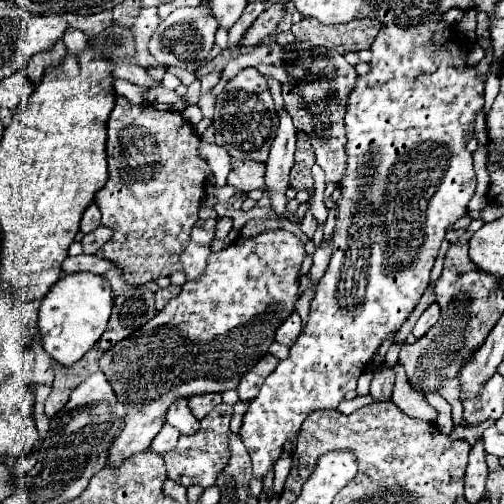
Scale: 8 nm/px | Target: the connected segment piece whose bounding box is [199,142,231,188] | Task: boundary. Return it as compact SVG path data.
M201 142L199 152L209 162L211 170L215 174L215 186L219 186L219 188L225 186L227 184L227 174L229 174L229 162L231 162L231 156L227 154L227 150L221 148L221 146L215 146L215 144Z

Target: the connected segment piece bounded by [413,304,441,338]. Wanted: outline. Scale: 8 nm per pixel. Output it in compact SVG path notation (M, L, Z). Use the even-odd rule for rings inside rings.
M431 304L431 306L421 314L421 318L417 320L417 324L415 324L415 328L413 328L413 336L415 336L415 338L425 336L425 334L427 334L427 330L429 330L431 326L435 326L435 324L437 324L439 316L441 316L439 304Z

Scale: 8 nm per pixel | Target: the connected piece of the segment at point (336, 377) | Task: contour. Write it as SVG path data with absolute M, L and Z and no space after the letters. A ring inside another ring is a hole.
M437 20L437 22L427 22L427 24L419 24L413 28L399 28L395 24L383 24L373 46L371 46L371 60L369 60L369 72L365 76L359 76L355 82L355 88L351 90L347 104L345 104L345 152L347 152L347 170L345 170L345 178L341 178L339 188L341 188L341 196L337 200L337 208L335 208L335 232L333 232L333 252L331 252L331 262L329 268L325 272L325 276L321 278L319 286L317 286L317 294L311 300L311 312L309 312L309 322L303 330L303 334L297 338L297 342L291 346L289 358L281 360L277 364L277 368L267 376L259 396L251 402L245 418L243 418L243 426L239 432L239 438L245 442L245 448L249 450L251 462L253 462L253 474L255 476L265 476L277 462L277 458L283 452L285 440L295 436L303 424L303 420L313 412L313 410L331 410L337 408L337 404L343 400L345 392L355 390L357 386L357 378L363 374L365 366L369 364L371 356L375 354L375 350L379 348L379 344L389 336L395 334L401 324L409 318L409 314L413 312L415 304L419 302L419 298L423 296L425 288L429 286L429 274L435 262L435 256L439 252L439 246L449 230L451 224L455 224L461 216L465 216L467 212L467 202L471 200L471 196L475 194L475 170L473 170L473 158L471 152L467 152L467 142L473 138L475 132L475 116L479 114L479 110L483 108L483 88L485 88L485 78L487 74L477 74L475 68L467 66L469 60L469 48L463 48L460 41L449 38L453 31L447 31L445 20Z

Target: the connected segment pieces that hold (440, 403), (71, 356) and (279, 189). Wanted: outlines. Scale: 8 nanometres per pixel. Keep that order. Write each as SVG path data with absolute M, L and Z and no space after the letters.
M437 392L426 393L425 399L439 412L437 422L435 423L437 429L443 432L443 434L449 435L454 427L451 405Z
M91 272L61 276L45 294L39 308L39 334L43 338L45 352L59 364L75 364L105 332L111 308L111 286L103 276Z
M267 78L277 112L281 116L281 124L277 130L277 138L273 140L269 162L267 162L267 174L265 174L265 190L269 192L271 206L277 212L277 216L291 220L293 224L301 224L301 218L297 214L287 212L287 188L289 188L289 170L293 166L293 152L295 152L295 128L289 118L289 114L283 110L283 98L281 98L281 84L273 78Z

